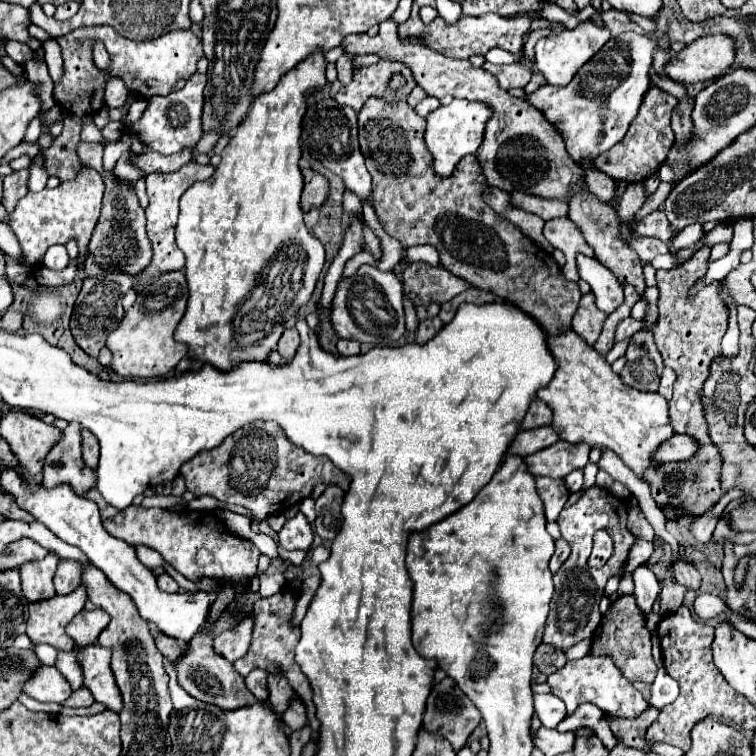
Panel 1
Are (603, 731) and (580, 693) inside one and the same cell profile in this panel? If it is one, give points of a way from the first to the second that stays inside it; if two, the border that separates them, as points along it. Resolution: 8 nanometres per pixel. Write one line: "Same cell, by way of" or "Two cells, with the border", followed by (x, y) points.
Two cells, with the border (565, 717), (574, 715), (574, 712), (579, 707), (585, 706), (587, 703), (594, 704), (605, 714)

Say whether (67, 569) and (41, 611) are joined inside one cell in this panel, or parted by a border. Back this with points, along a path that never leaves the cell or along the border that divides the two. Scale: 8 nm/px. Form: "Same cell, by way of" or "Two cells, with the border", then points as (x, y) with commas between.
Two cells, with the border (57, 593), (63, 595), (69, 594), (82, 583)

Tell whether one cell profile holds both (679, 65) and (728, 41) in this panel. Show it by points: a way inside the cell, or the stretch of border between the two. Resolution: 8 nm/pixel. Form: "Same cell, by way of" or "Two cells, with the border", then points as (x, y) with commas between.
Same cell, by way of (683, 68)

